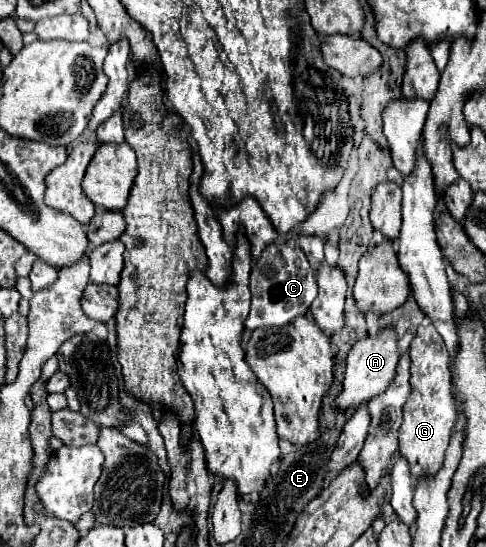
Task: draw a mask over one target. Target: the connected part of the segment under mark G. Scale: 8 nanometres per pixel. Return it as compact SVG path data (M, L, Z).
M418 326L410 342L410 386L412 392L402 408L404 422L400 426L398 450L406 456L414 478L418 474L430 474L442 466L442 450L446 450L446 438L456 422L456 400L452 394L452 376L448 370L450 356L440 334L434 326Z

